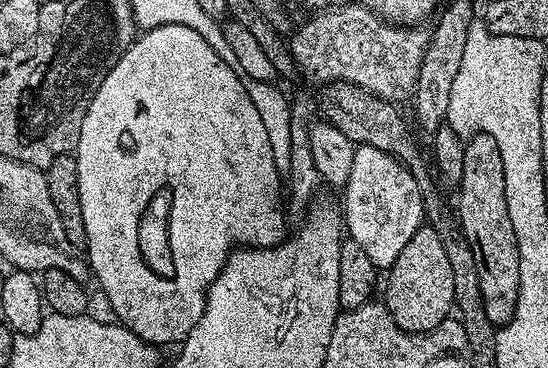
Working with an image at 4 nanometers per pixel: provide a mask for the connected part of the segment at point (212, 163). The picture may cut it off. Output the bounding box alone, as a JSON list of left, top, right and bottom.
[75,24,287,348]

